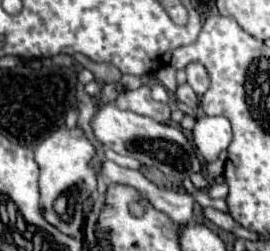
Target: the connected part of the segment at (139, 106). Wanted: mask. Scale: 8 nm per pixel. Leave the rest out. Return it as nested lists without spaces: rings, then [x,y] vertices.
[[[142,85],[134,91],[124,91],[116,97],[116,107],[118,109],[128,109],[134,111],[138,115],[146,115],[152,117],[158,123],[172,123],[170,119],[170,107],[166,103],[158,103],[152,99],[150,95],[150,87]]]

